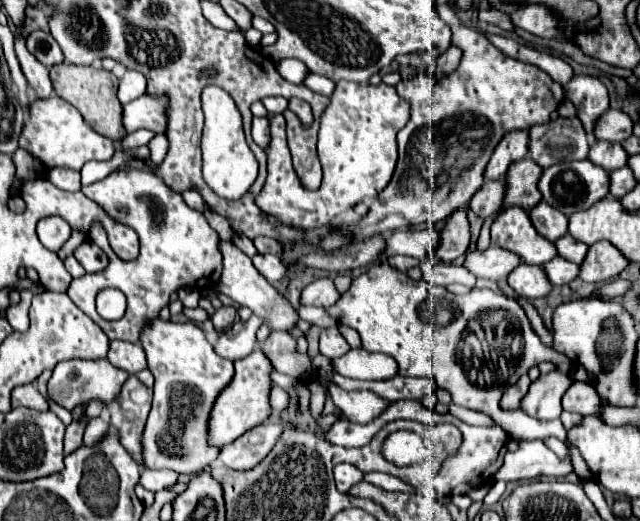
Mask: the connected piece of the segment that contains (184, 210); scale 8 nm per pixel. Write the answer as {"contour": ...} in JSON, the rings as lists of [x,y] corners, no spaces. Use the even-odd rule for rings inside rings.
{"contour":[[[117,168],[107,178],[83,186],[81,190],[87,198],[93,198],[97,204],[101,204],[113,218],[135,228],[141,238],[139,258],[125,262],[111,250],[103,226],[99,222],[91,224],[89,238],[107,254],[107,270],[101,270],[99,274],[85,274],[83,278],[73,280],[67,290],[75,306],[79,306],[91,320],[95,320],[109,336],[109,340],[139,342],[143,324],[159,316],[159,310],[169,302],[171,292],[183,286],[191,286],[197,290],[213,288],[219,282],[221,254],[217,250],[217,232],[207,224],[203,212],[189,208],[179,192],[159,182],[157,174],[149,174],[137,168]],[[105,288],[117,288],[127,296],[127,312],[117,322],[103,320],[95,310],[95,296],[99,294],[99,290]]]}

